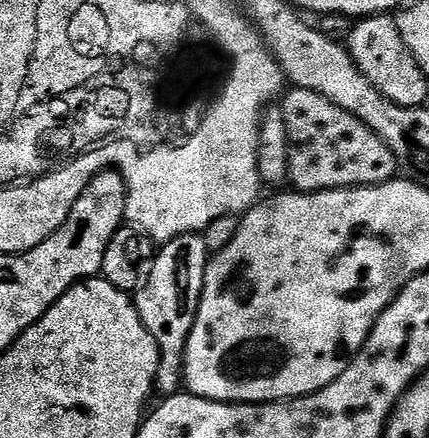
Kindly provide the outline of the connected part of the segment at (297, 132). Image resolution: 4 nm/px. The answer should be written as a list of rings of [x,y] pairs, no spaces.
[[[292,88],[283,100],[288,131],[288,175],[295,191],[325,192],[331,188],[364,188],[367,184],[384,184],[397,175],[396,155],[389,150],[386,142],[382,142],[382,138],[378,138],[378,134],[374,134],[374,130],[367,128],[361,120],[354,118],[354,114],[342,110],[342,106],[334,106],[334,102],[322,98],[322,94],[301,88]]]

